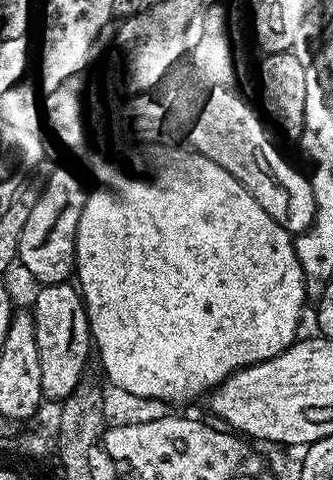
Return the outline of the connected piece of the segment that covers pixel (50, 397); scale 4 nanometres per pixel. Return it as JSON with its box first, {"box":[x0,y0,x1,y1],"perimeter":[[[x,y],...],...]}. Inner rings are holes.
{"box":[34,281,92,403],"perimeter":[[[70,281],[44,285],[34,297],[34,330],[36,347],[40,351],[40,387],[47,402],[61,403],[84,379],[86,360],[92,357],[90,320],[86,317],[86,305],[82,294]]]}

